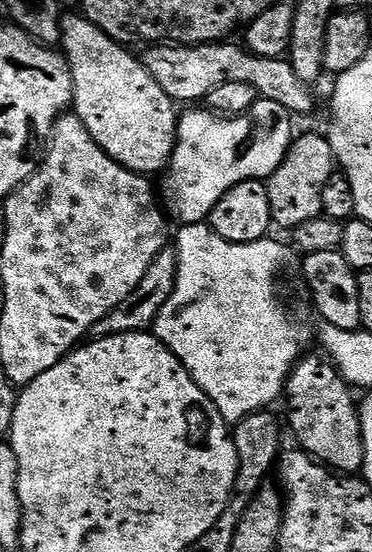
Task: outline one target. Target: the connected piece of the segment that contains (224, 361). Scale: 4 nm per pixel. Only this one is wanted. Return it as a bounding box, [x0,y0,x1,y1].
[152,223,310,425]

